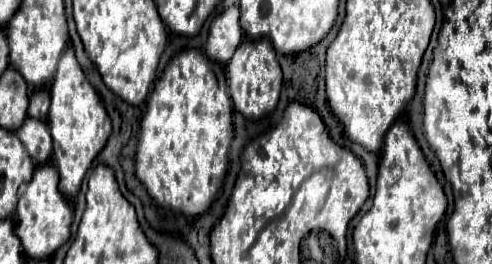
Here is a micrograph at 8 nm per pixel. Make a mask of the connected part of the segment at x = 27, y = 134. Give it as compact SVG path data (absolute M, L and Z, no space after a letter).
M26 116L24 124L18 128L16 134L36 164L46 164L50 160L52 138L50 138L48 124L44 120Z

